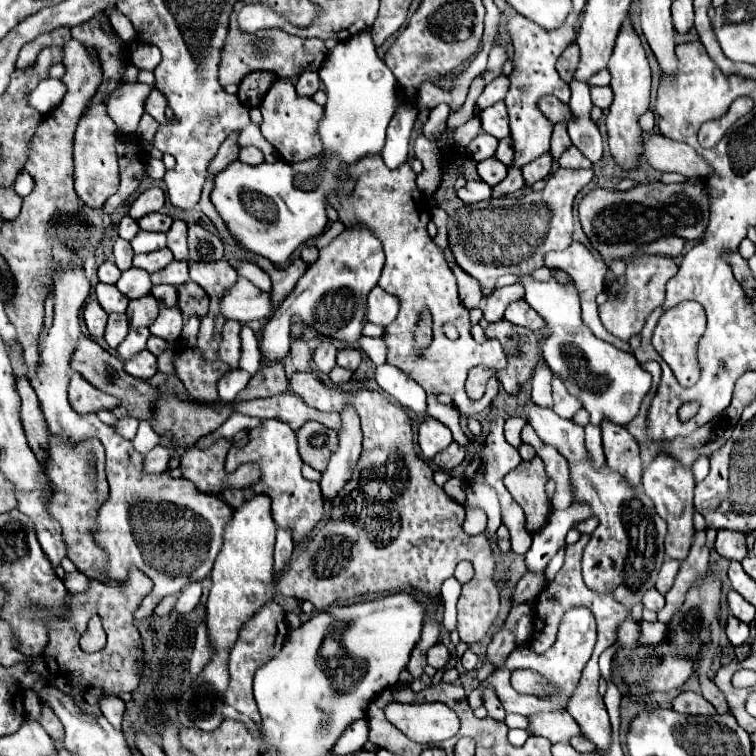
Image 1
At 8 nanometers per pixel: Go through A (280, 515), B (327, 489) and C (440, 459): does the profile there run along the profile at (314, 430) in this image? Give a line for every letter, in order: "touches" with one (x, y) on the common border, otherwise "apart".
A: touches (298, 449)
B: touches (333, 452)
C: apart

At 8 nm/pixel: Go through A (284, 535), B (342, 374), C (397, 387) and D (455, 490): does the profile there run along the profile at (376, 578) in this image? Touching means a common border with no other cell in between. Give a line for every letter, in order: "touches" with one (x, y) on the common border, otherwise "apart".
A: touches (288, 563)
B: touches (336, 385)
C: touches (398, 403)
D: touches (450, 496)

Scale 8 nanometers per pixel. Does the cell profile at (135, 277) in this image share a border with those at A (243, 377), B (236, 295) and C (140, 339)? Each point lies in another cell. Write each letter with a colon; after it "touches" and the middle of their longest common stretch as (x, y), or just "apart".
A: apart
B: apart
C: apart

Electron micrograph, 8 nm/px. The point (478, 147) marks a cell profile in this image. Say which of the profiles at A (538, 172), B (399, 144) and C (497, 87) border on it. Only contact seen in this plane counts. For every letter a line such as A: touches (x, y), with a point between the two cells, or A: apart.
A: apart
B: apart
C: apart

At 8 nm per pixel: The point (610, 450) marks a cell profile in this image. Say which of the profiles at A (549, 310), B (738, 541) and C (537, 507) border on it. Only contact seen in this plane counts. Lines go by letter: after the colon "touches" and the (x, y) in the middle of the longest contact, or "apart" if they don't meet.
A: touches (612, 422)
B: apart
C: apart

